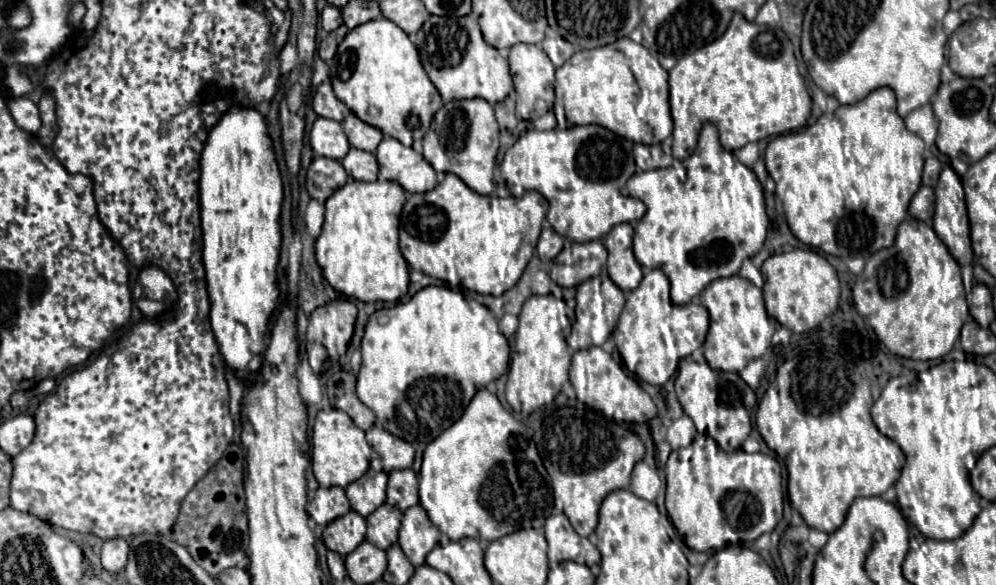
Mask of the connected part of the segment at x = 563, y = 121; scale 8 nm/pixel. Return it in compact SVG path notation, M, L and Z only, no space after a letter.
M643 12L641 15L642 22L629 36L631 40L623 38L603 48L579 50L556 69L553 112L559 128L599 124L617 136L641 144L659 144L671 136L673 120L669 112L669 88L665 88L669 86L667 72L643 48Z

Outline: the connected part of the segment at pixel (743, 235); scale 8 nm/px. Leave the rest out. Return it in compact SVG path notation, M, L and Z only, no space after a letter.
M705 124L702 127L698 139L698 145L701 148L695 150L695 154L687 160L687 168L685 168L685 162L676 160L669 168L659 168L659 170L647 170L647 172L637 172L635 176L631 176L631 180L627 180L625 187L621 193L624 196L630 196L633 198L639 198L645 206L647 206L647 212L645 216L637 222L637 228L635 228L635 236L633 236L633 252L635 252L635 258L641 266L645 268L659 268L667 274L670 282L670 297L675 304L687 304L693 296L697 296L709 282L717 280L717 278L723 278L723 276L733 276L739 272L741 268L741 262L745 258L753 258L761 248L763 248L763 242L765 242L765 234L770 226L770 220L767 212L765 212L765 200L763 200L763 188L755 176L755 172L751 168L747 168L745 164L741 164L731 152L727 152L721 144L719 144L719 134L717 134L717 128L713 124Z

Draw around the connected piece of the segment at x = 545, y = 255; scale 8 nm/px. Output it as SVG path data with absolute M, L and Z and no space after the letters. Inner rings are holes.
M545 226L537 244L539 258L543 262L551 262L561 252L561 248L563 248L563 238L551 226Z

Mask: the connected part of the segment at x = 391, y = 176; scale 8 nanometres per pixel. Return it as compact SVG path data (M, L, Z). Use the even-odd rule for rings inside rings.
M385 136L375 152L379 174L387 180L401 184L407 192L427 192L437 186L437 174L413 148L403 146L399 140Z

